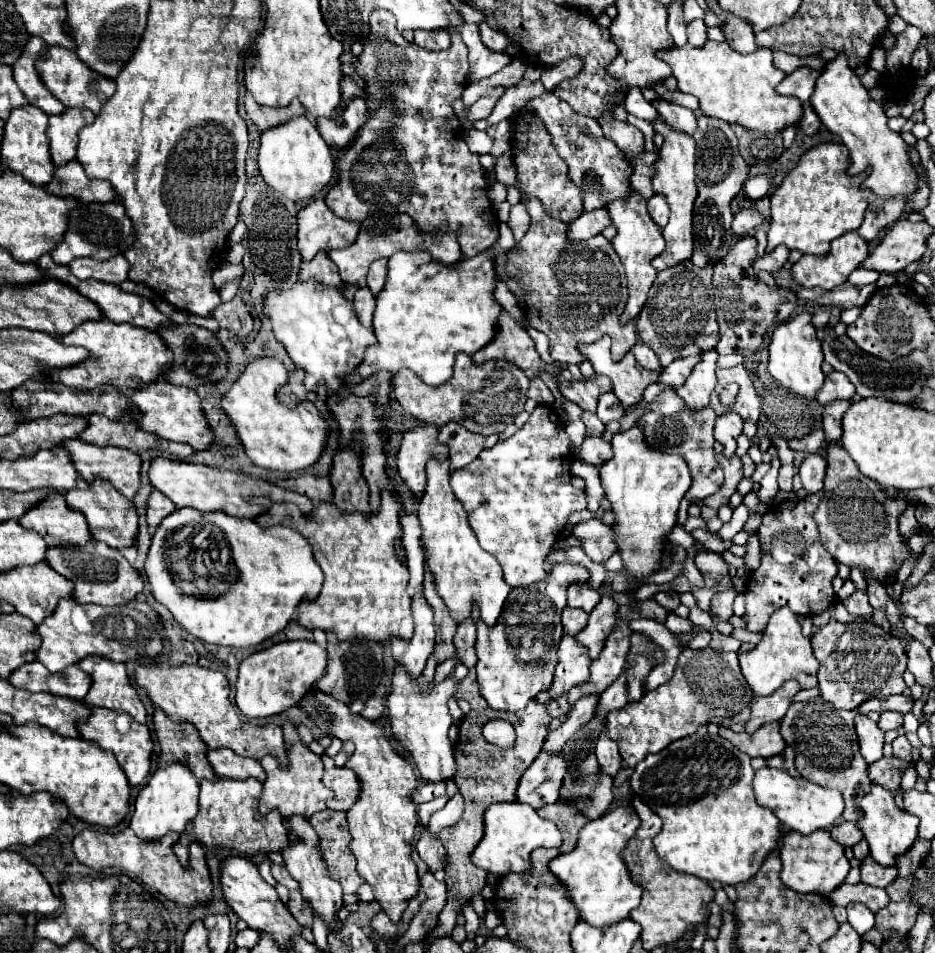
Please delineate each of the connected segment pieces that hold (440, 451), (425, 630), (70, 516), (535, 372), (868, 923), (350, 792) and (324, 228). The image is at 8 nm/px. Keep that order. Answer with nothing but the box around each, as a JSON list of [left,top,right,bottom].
[[397,426,447,502],[391,598,435,678],[21,494,91,546],[471,310,547,380],[847,904,875,936],[323,756,361,810],[299,200,359,262]]

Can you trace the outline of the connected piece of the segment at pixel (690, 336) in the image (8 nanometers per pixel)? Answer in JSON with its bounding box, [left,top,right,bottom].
[637,262,719,366]

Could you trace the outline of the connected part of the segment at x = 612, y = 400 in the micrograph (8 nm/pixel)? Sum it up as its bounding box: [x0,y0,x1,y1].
[597,391,625,424]

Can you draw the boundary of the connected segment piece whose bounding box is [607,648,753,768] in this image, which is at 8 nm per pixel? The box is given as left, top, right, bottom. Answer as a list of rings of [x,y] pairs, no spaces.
[[[685,648],[677,660],[677,668],[675,668],[675,674],[669,680],[669,684],[661,684],[659,688],[645,692],[645,696],[639,702],[627,704],[623,710],[611,712],[607,716],[607,724],[609,724],[607,734],[609,734],[609,738],[613,738],[619,744],[623,766],[635,768],[637,762],[641,762],[647,754],[657,754],[663,748],[667,748],[671,742],[697,732],[699,726],[707,724],[715,716],[719,716],[719,718],[735,716],[745,706],[749,706],[751,700],[753,700],[753,690],[749,688],[749,684],[745,682],[743,674],[741,674],[735,652],[713,652],[711,648],[703,648],[703,650]]]

